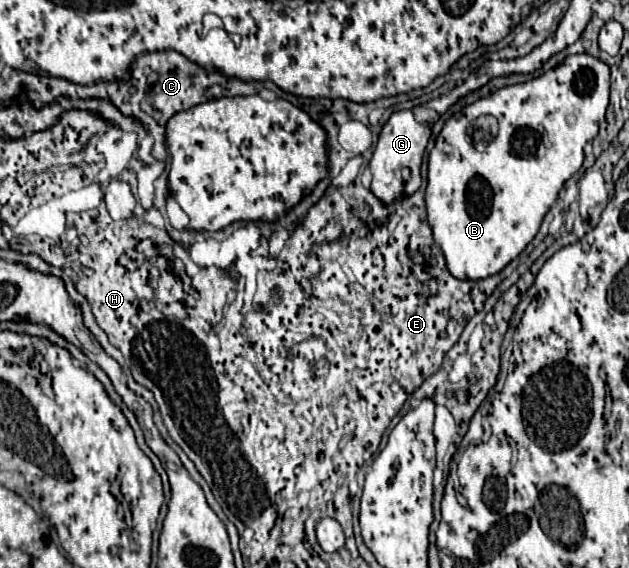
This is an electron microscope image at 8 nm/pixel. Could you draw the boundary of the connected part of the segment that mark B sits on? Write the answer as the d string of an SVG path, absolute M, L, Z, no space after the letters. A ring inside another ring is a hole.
M568 55L558 67L544 75L502 87L488 97L466 105L462 113L450 117L442 127L434 153L428 159L426 209L434 241L440 245L448 271L458 279L486 279L502 271L534 239L540 223L556 201L564 183L582 167L586 141L598 135L598 123L604 119L610 95L610 67L588 55ZM480 115L498 119L498 135L484 151L478 151L468 139L468 125Z

